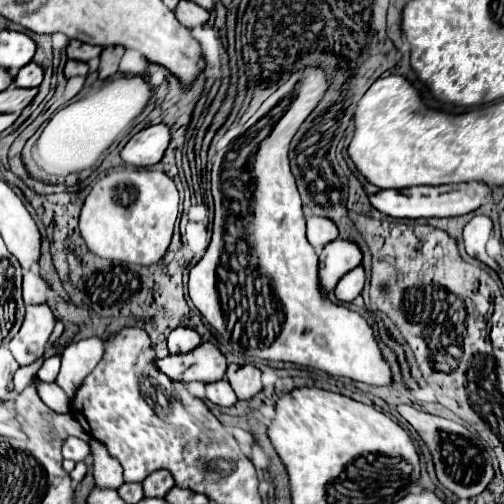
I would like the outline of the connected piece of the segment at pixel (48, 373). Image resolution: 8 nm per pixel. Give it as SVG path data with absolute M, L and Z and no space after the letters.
M52 356L50 360L44 360L42 368L38 370L38 378L44 382L54 382L60 372L60 362L62 362L60 356Z

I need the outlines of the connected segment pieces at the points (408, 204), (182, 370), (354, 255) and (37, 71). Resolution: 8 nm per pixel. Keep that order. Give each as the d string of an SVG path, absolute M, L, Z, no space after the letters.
M468 182L468 184L446 184L446 186L416 186L404 190L380 190L378 194L370 196L370 202L382 214L392 218L442 218L442 216L462 216L474 212L482 198L490 194L490 188L482 182Z
M202 342L198 348L194 348L188 354L166 356L164 360L158 360L156 366L158 370L162 370L162 374L180 382L198 380L208 384L224 378L226 374L226 358L210 342Z
M336 238L322 248L320 254L320 284L322 290L332 292L336 282L352 268L362 262L362 250L356 242L346 242L344 238Z
M30 62L26 68L22 68L16 74L14 84L20 88L34 88L34 86L40 86L42 78L44 78L44 70L36 62Z

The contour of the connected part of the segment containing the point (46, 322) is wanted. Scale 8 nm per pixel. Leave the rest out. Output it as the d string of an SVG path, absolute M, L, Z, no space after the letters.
M46 303L26 306L22 328L10 340L10 352L14 354L20 366L28 366L44 356L54 326L56 318Z

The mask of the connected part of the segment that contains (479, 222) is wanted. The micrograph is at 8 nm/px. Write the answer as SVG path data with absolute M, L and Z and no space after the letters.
M474 216L464 228L464 246L472 258L492 266L492 258L486 254L486 242L492 234L492 220L488 216Z

